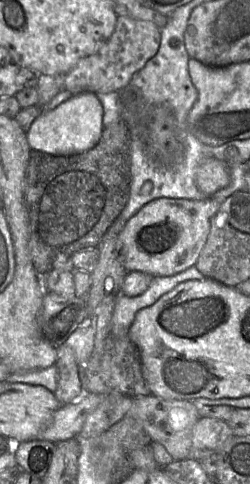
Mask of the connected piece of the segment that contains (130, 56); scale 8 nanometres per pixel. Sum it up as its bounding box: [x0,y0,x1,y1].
[64,16,161,95]

